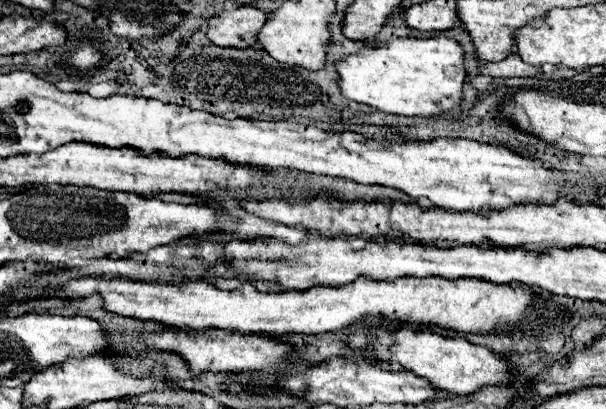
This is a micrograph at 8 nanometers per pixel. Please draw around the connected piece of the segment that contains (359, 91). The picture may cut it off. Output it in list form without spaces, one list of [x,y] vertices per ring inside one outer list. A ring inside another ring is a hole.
[[[438,34],[432,38],[392,38],[386,42],[378,42],[376,46],[366,46],[364,50],[342,56],[334,62],[338,72],[338,86],[344,98],[368,104],[382,112],[402,114],[402,116],[434,116],[444,110],[452,110],[460,104],[462,86],[466,80],[462,46],[454,40]]]

